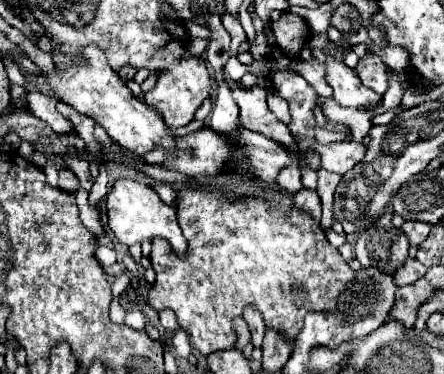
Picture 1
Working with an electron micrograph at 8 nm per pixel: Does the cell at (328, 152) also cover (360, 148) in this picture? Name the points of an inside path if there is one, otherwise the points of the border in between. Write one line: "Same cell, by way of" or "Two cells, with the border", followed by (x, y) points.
Same cell, by way of (344, 151)

